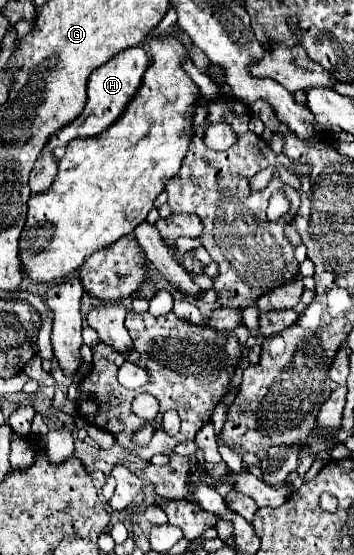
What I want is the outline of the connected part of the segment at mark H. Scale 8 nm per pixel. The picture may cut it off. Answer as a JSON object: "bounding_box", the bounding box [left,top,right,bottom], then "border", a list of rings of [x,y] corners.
{"bounding_box":[42,46,150,154],"border":[[[132,46],[132,48],[122,50],[114,58],[110,58],[106,64],[98,66],[88,78],[88,102],[86,102],[82,114],[76,120],[62,126],[56,134],[52,134],[50,140],[46,142],[46,146],[42,148],[42,154],[50,154],[54,148],[66,146],[74,138],[96,136],[96,134],[104,132],[124,112],[126,104],[130,102],[130,98],[138,90],[138,86],[142,82],[142,74],[146,72],[148,64],[150,64],[150,60],[148,60],[148,54],[144,52],[144,48],[142,46]]]}

